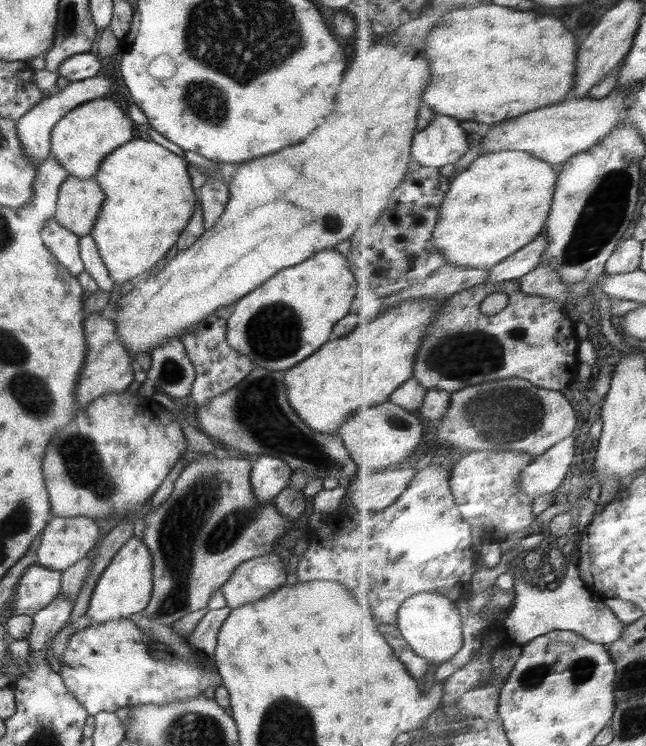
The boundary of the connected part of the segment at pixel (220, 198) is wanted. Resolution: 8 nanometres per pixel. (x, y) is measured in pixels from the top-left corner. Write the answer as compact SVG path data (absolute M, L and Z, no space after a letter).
M207 177L206 183L197 191L205 229L210 229L224 213L228 201L228 185L220 180Z

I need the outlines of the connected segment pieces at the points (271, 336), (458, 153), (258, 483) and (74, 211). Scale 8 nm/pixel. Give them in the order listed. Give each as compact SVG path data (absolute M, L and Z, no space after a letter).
M334 249L317 251L317 254L300 262L300 265L279 270L232 305L226 325L228 344L238 353L246 354L258 368L282 371L293 368L324 345L334 326L350 313L354 295L360 290L359 282L352 272L351 263Z
M439 115L426 130L416 133L412 154L422 166L439 169L456 164L470 149L462 121L458 117Z
M259 455L252 457L250 482L252 492L261 505L272 503L273 498L288 486L288 477L292 468L274 456Z
M74 176L66 177L60 184L53 218L76 236L86 236L94 227L104 197L106 196L94 178L83 180Z

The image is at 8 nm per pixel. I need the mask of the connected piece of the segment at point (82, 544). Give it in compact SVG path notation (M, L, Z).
M52 516L42 529L37 564L64 572L94 550L100 535L92 518Z

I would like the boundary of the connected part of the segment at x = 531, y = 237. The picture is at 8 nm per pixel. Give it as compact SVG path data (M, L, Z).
M504 150L480 156L470 168L457 175L450 183L452 192L439 214L440 224L436 225L436 250L447 259L449 264L474 269L494 269L509 257L531 245L547 228L556 198L556 187L560 172L554 170L552 162L522 150Z

